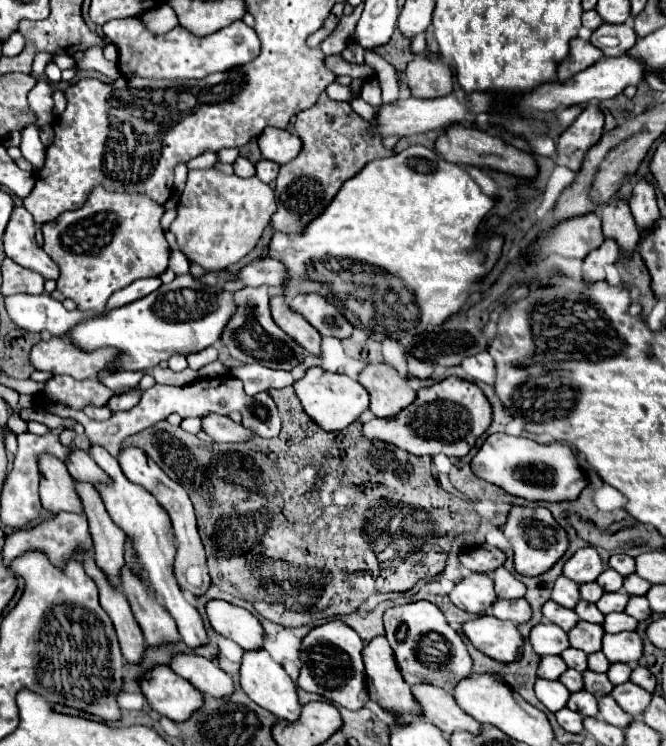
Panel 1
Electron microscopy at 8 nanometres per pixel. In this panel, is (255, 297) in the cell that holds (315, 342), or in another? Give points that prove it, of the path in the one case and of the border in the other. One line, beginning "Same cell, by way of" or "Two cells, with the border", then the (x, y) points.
Two cells, with the border (270, 297), (270, 311), (275, 324), (289, 338), (300, 344), (307, 354)

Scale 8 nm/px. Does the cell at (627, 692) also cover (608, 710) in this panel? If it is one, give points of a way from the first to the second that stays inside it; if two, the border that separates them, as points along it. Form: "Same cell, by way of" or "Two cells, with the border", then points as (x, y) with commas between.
Two cells, with the border (611, 693), (611, 696), (615, 699), (615, 702), (617, 702), (617, 704), (625, 712), (627, 712), (627, 714), (630, 714), (634, 719)

